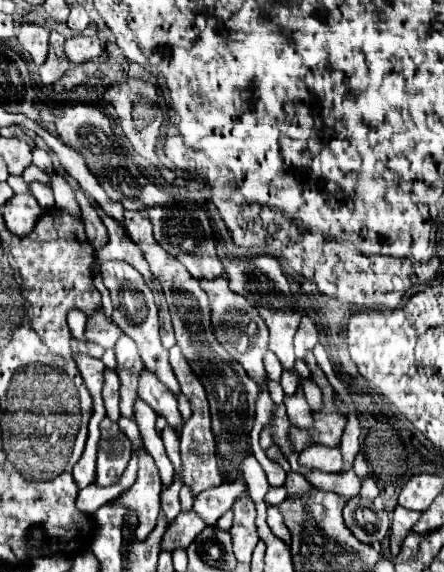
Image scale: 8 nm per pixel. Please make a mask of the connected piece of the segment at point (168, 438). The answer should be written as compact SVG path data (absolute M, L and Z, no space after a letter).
M167 425L161 433L161 438L165 449L179 449L180 438L176 435L175 430Z

